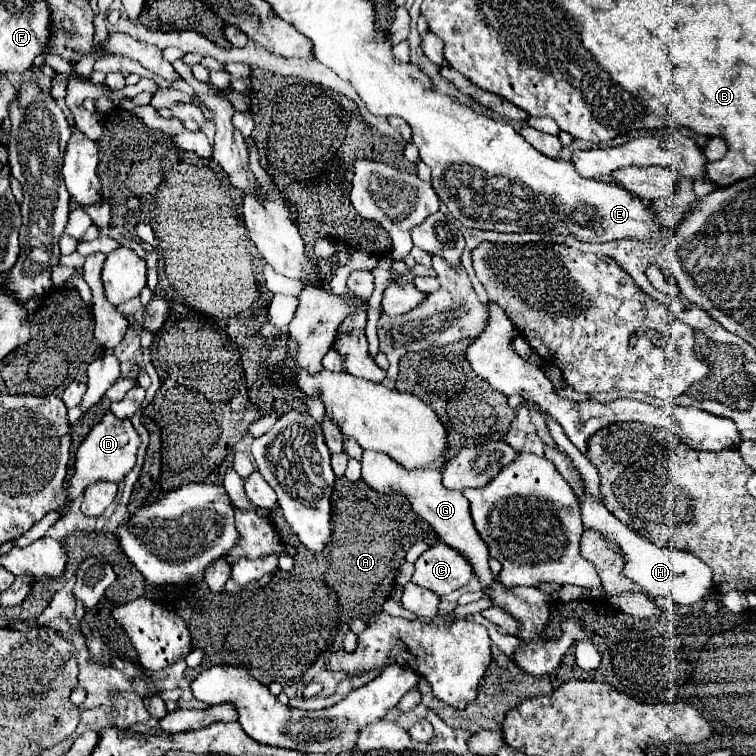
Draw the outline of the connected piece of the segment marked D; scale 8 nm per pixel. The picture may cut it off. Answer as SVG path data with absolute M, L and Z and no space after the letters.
M111 412L103 416L103 420L91 428L91 432L85 436L81 446L77 448L77 462L75 462L75 474L69 484L69 500L75 500L83 494L83 490L97 480L111 480L119 482L123 480L135 466L135 454L139 448L139 436L131 424L131 420L119 420Z

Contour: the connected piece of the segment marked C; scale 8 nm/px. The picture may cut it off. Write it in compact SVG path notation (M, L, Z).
M435 544L423 552L415 562L413 582L439 596L447 596L453 590L465 586L471 580L471 566L449 550L449 546Z

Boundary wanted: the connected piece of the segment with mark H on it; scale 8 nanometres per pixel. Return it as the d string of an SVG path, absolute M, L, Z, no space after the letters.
M585 490L579 494L579 504L581 504L581 516L585 528L597 528L601 534L605 534L607 538L619 544L623 556L627 558L625 574L631 580L635 580L643 588L643 592L651 596L669 596L680 605L693 605L713 591L713 572L697 556L681 550L657 548L655 544L639 538L633 530L623 528L621 522L613 518L613 514L607 508L603 508L603 504L599 504L597 498L589 496Z

